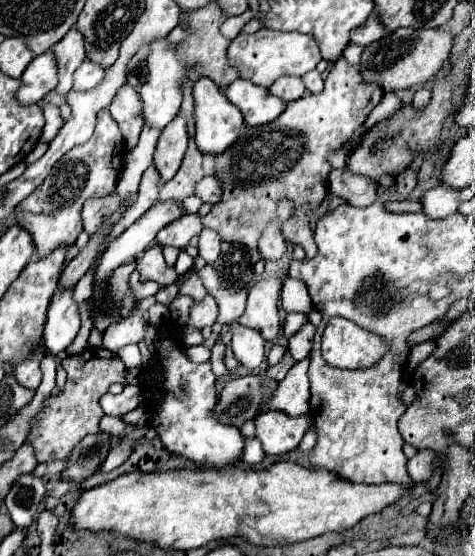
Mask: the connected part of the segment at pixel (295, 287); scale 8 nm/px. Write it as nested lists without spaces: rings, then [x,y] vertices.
[[[287,277],[281,291],[281,307],[287,313],[309,313],[313,309],[307,287],[301,279]]]

